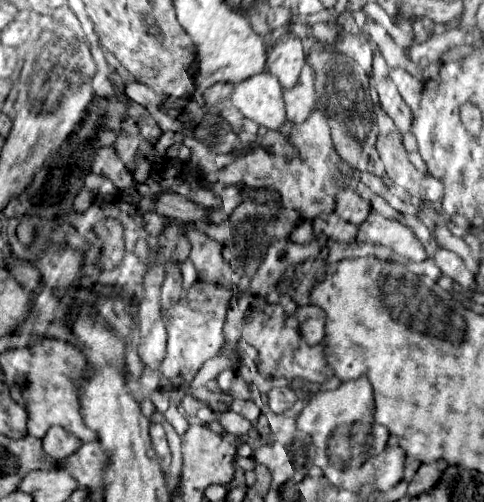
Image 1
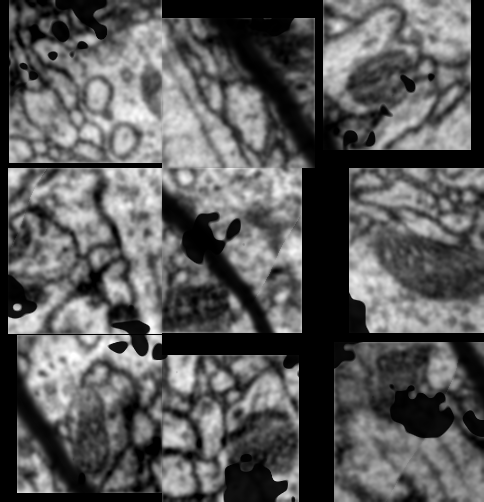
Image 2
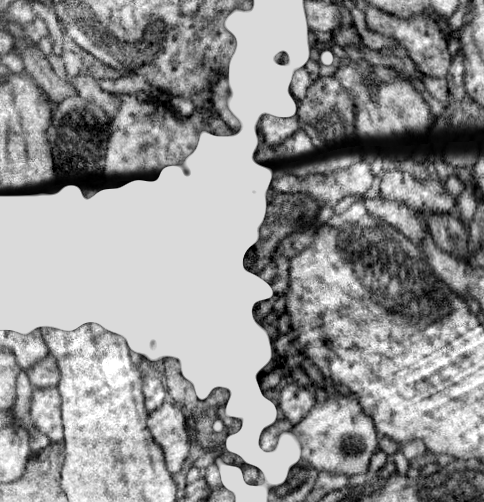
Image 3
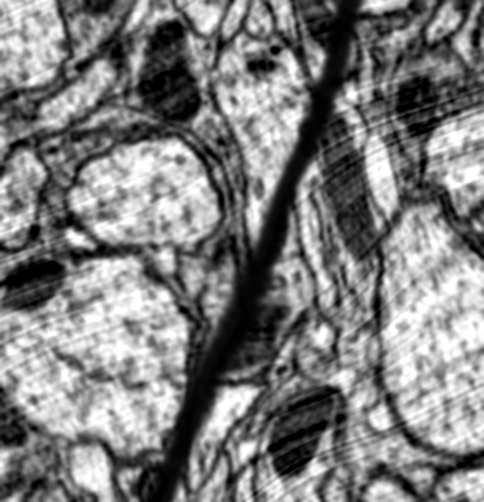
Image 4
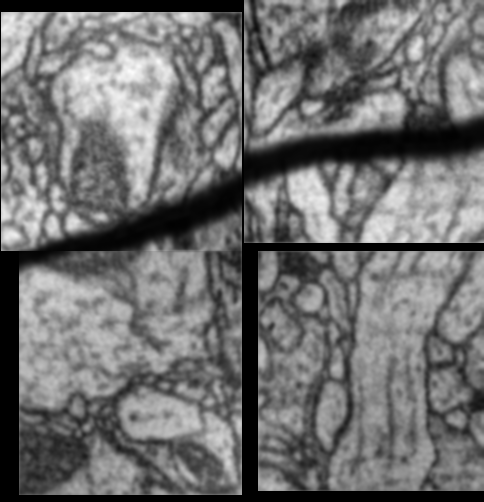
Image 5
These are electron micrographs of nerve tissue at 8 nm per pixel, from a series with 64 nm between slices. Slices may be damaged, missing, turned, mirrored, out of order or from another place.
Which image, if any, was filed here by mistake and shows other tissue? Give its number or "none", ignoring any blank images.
4

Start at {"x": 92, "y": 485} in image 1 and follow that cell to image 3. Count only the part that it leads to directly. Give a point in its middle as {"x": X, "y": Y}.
{"x": 46, "y": 413}

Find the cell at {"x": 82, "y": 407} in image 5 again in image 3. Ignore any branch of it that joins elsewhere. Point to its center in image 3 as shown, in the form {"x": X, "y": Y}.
{"x": 416, "y": 449}

